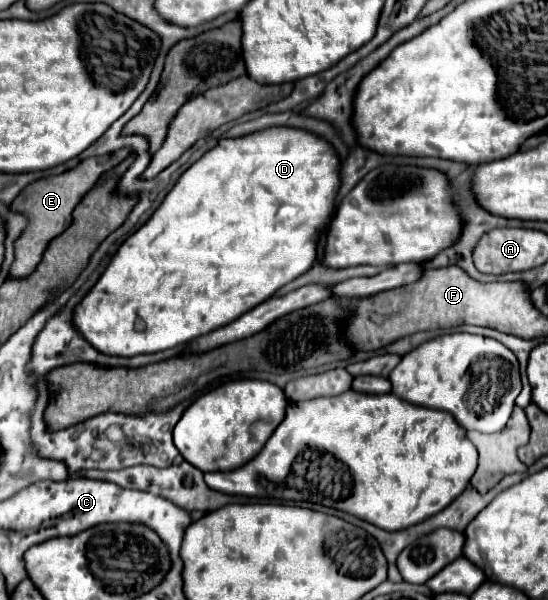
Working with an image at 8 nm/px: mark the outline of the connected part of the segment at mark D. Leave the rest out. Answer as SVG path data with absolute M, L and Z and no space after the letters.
M268 127L244 137L234 139L220 139L220 143L206 151L192 167L188 167L172 191L166 195L162 205L152 213L148 223L144 223L138 231L134 231L116 251L112 261L108 263L106 271L98 279L98 283L92 287L92 291L82 299L82 303L74 311L74 325L78 331L102 353L106 355L122 355L132 357L140 353L156 353L164 349L172 349L180 343L198 339L218 327L224 327L244 315L246 311L254 309L258 303L264 303L270 299L282 285L290 283L292 279L306 273L316 257L318 257L318 239L322 233L326 233L326 227L330 227L330 219L334 219L336 207L336 195L340 191L340 169L342 161L336 149L326 141L318 139L318 135L310 135L310 131L298 131L296 127Z

